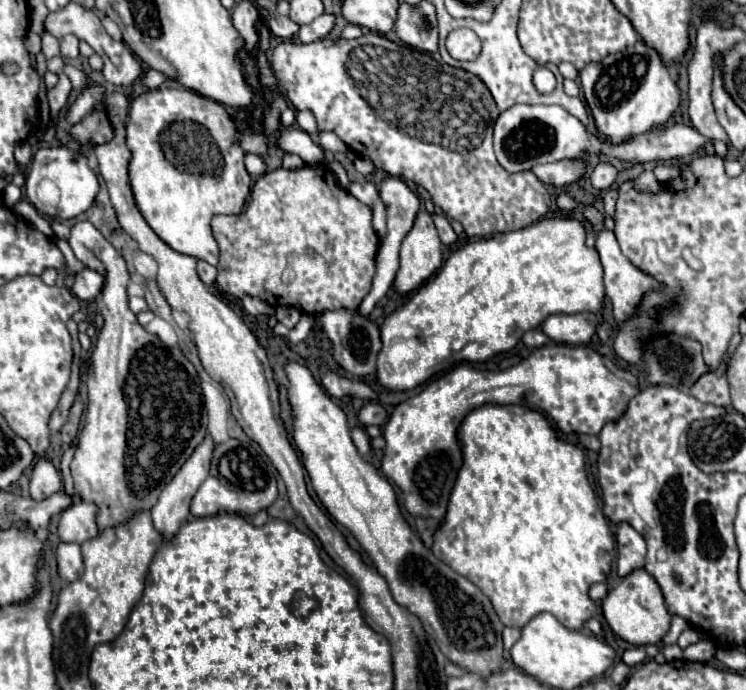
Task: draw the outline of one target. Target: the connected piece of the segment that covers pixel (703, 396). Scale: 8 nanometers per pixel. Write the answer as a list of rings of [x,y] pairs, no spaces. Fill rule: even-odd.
[[[704,374],[700,376],[694,386],[690,388],[692,396],[698,398],[700,402],[708,402],[714,406],[728,408],[730,406],[730,390],[728,390],[728,380],[726,374],[716,376],[716,374]]]

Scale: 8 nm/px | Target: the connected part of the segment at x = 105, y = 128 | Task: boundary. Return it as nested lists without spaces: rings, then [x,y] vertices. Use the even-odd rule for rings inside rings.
[[[94,110],[82,122],[72,126],[72,136],[80,142],[86,142],[88,146],[104,144],[114,136],[114,128],[108,122],[104,110]]]

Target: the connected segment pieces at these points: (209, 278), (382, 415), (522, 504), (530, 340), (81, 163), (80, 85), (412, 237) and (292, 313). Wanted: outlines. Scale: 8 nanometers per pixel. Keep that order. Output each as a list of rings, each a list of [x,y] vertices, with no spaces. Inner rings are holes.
[[[198,260],[198,274],[206,286],[212,286],[216,280],[216,268],[204,260]]]
[[[368,402],[368,404],[364,404],[364,408],[360,410],[360,414],[358,414],[358,420],[364,424],[364,426],[372,426],[372,424],[376,424],[376,426],[384,426],[386,424],[386,410],[378,404],[378,402]]]
[[[480,406],[464,418],[458,438],[464,464],[452,488],[442,528],[434,536],[432,552],[490,598],[504,626],[522,628],[540,612],[550,612],[566,628],[584,630],[584,624],[598,614],[588,590],[610,576],[614,534],[588,484],[582,450],[558,440],[546,418],[526,406]]]
[[[528,330],[528,332],[522,336],[522,342],[524,342],[528,348],[538,348],[538,346],[548,344],[548,336],[546,336],[542,330]]]
[[[66,146],[38,150],[32,158],[32,164],[28,166],[26,196],[28,202],[38,212],[42,212],[42,215],[64,218],[64,220],[76,218],[92,206],[98,190],[100,190],[98,176],[88,166],[88,158],[82,152],[70,150]]]
[[[64,65],[63,72],[70,79],[72,88],[83,89],[87,85],[86,75],[76,68],[70,68],[69,65]]]
[[[420,210],[400,248],[400,270],[394,280],[394,286],[400,294],[418,288],[442,266],[440,246],[442,242],[436,234],[432,214]]]
[[[278,306],[274,316],[276,316],[278,322],[284,324],[286,328],[294,328],[296,322],[300,320],[300,310],[296,310],[296,308],[292,308],[292,306]]]

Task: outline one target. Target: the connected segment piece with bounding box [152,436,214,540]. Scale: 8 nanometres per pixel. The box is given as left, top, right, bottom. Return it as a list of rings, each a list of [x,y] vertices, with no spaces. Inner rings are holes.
[[[210,436],[204,438],[204,442],[194,450],[194,454],[186,460],[186,464],[180,468],[180,472],[174,476],[174,480],[162,490],[158,504],[152,508],[152,522],[154,528],[160,532],[160,536],[164,540],[172,538],[172,534],[176,534],[176,530],[188,520],[190,516],[190,502],[198,490],[198,486],[204,482],[204,478],[208,476],[208,468],[210,468],[210,458],[212,458],[212,450],[214,450],[214,442]]]

